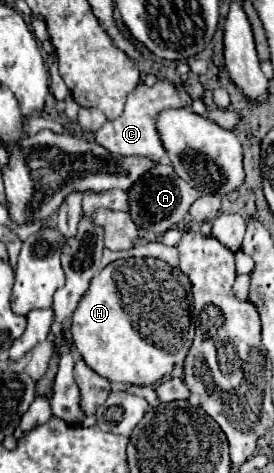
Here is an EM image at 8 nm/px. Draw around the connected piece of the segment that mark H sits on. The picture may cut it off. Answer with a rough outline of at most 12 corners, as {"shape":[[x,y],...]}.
{"shape":[[158,258],[102,268],[72,314],[84,362],[152,386],[194,338],[192,284]]}

